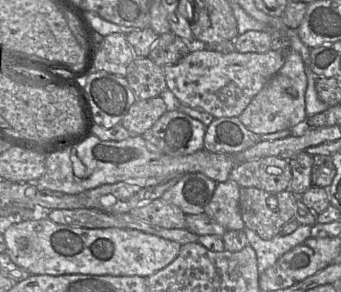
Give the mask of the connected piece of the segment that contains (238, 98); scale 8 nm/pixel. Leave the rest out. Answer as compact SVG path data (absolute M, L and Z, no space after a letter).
M194 40L187 56L174 65L160 67L167 89L181 104L203 110L214 118L238 117L285 62L285 57L272 49L264 53L234 51L223 54L207 50L204 46Z

